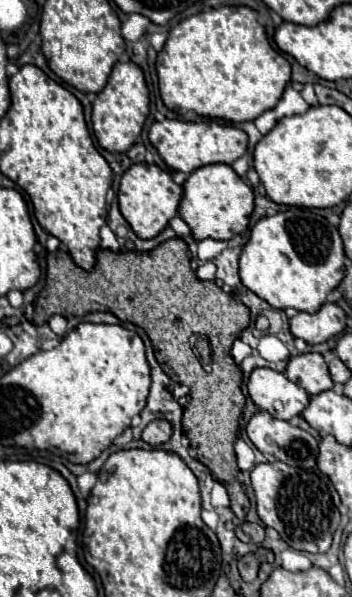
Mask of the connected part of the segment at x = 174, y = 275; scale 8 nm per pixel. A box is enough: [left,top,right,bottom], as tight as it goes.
[46,238,250,520]

